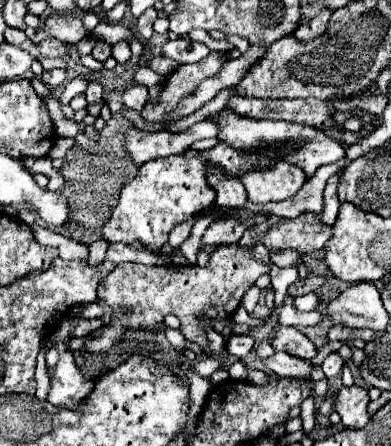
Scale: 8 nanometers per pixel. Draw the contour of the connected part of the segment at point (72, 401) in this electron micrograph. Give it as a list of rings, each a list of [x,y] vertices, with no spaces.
[[[63,321],[53,335],[55,345],[47,351],[47,367],[51,377],[51,391],[47,401],[63,409],[79,409],[93,391],[93,381],[83,377],[75,365],[73,351],[67,347],[71,339],[71,323]]]

